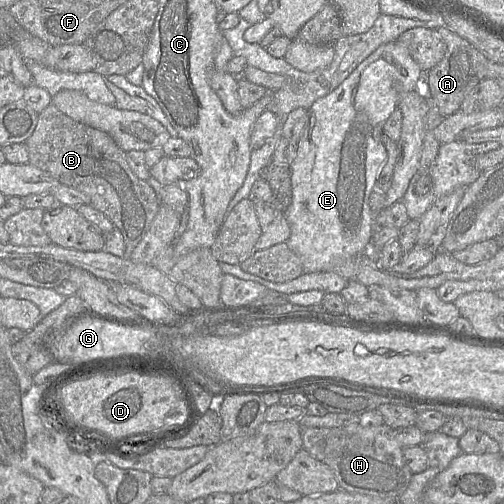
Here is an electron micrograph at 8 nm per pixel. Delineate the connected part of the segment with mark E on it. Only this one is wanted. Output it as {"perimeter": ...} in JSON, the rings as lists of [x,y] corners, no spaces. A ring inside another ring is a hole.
{"perimeter":[[[397,40],[379,46],[365,60],[363,60],[351,74],[331,93],[316,100],[308,110],[308,122],[296,147],[296,157],[290,165],[292,200],[284,212],[290,226],[290,237],[286,241],[290,249],[300,258],[303,272],[335,272],[347,259],[351,259],[371,247],[374,232],[373,212],[369,205],[369,197],[376,183],[379,169],[386,160],[387,152],[381,140],[382,128],[391,113],[398,107],[399,96],[402,92],[416,90],[424,82],[424,74],[414,61],[408,50]]]}

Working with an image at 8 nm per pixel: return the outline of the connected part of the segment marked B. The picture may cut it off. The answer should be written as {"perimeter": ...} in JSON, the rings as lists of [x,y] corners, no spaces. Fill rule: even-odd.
{"perimeter":[[[49,104],[38,116],[33,134],[25,142],[29,163],[49,173],[59,183],[75,188],[90,198],[90,205],[102,212],[122,234],[126,252],[123,258],[130,259],[130,254],[148,231],[160,206],[160,200],[147,181],[137,177],[126,159],[126,152],[105,132],[86,124],[79,123],[60,112],[54,104]]]}

